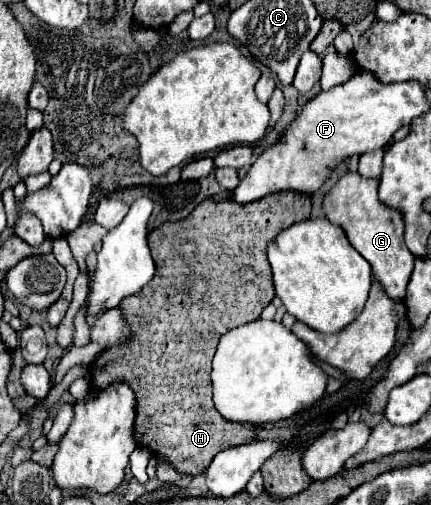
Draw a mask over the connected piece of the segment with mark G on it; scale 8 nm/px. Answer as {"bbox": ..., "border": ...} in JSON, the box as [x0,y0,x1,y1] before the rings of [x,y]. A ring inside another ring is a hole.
{"bbox":[324,171,414,301],"border":[[[348,171],[324,197],[324,211],[332,223],[346,231],[354,249],[358,249],[364,259],[368,259],[372,265],[372,275],[382,285],[386,295],[394,301],[402,301],[406,297],[406,285],[414,269],[414,255],[404,243],[402,215],[378,201],[378,181],[364,179],[356,171]]]}

